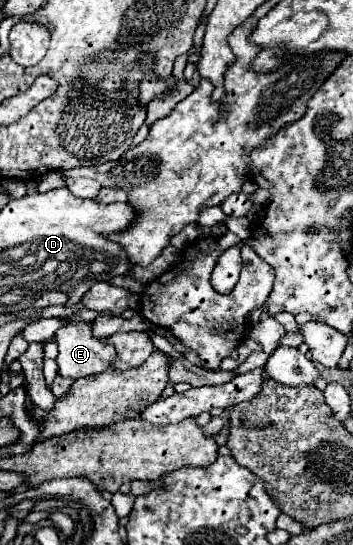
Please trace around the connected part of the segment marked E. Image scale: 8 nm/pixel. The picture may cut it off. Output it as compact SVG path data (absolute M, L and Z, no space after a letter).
M68 321L68 325L60 327L56 331L56 343L58 343L58 373L62 377L72 377L72 379L80 379L86 375L94 375L100 371L106 371L112 363L112 359L116 357L116 349L110 347L110 343L106 343L104 339L98 339L92 335L94 329L94 321Z

